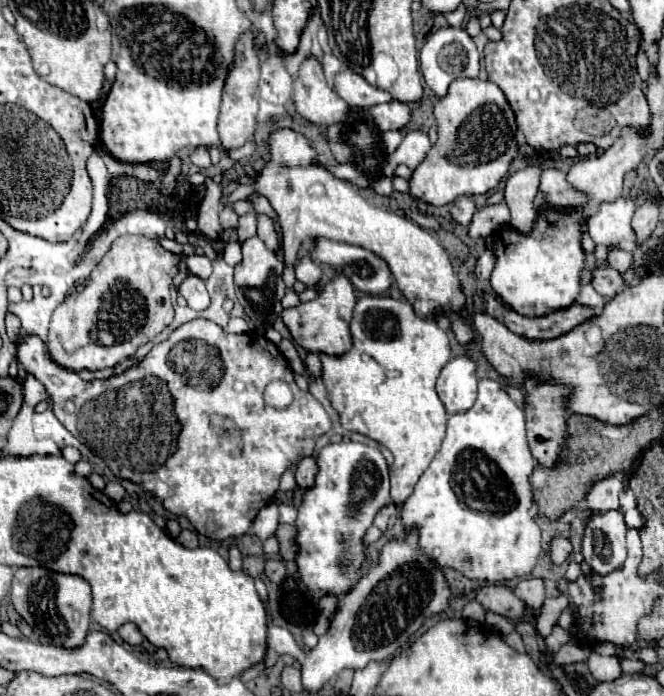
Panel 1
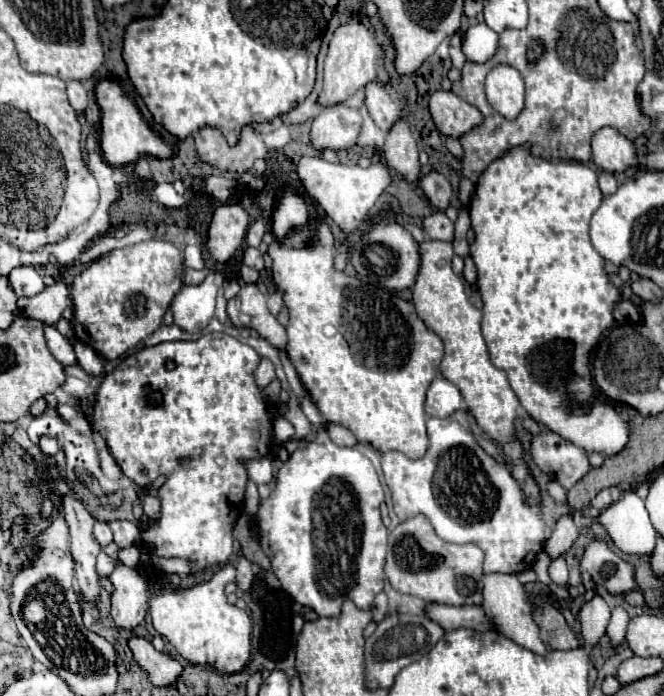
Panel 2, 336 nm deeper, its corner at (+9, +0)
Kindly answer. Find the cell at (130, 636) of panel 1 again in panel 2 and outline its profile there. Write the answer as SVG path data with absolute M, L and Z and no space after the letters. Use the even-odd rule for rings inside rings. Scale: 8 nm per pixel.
M119 565L113 571L113 575L109 577L109 581L113 585L113 591L111 591L111 617L113 617L113 621L115 621L117 627L133 631L139 623L145 621L145 615L147 615L147 603L149 603L147 579L137 569Z

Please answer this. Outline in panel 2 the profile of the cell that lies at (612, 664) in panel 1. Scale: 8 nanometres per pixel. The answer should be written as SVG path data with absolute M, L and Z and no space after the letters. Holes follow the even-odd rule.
M615 607L611 613L611 621L607 625L607 635L611 637L611 643L617 647L625 641L625 631L629 623L629 613L623 607Z

